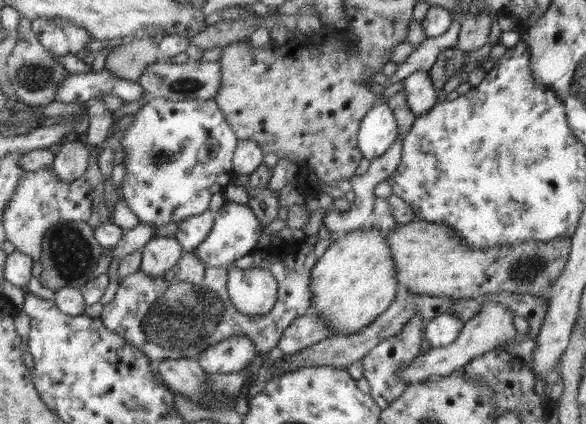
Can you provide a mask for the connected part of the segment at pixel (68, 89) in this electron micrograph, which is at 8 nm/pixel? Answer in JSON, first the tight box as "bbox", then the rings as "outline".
{"bbox":[54,68,146,105],"outline":[[[104,68],[100,72],[92,70],[87,74],[69,73],[60,83],[54,100],[80,105],[105,94],[116,94],[125,103],[138,102],[146,92],[137,82],[116,78]]]}

